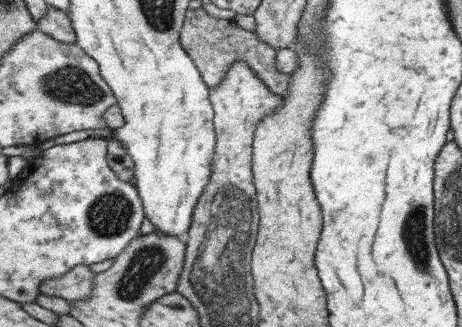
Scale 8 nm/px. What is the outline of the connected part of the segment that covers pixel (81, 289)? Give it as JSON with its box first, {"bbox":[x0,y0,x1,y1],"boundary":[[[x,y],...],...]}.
{"bbox":[42,265,93,301],"boundary":[[[79,265],[65,276],[48,278],[42,282],[42,292],[49,296],[61,297],[70,301],[88,300],[93,289],[93,272],[89,265]]]}

